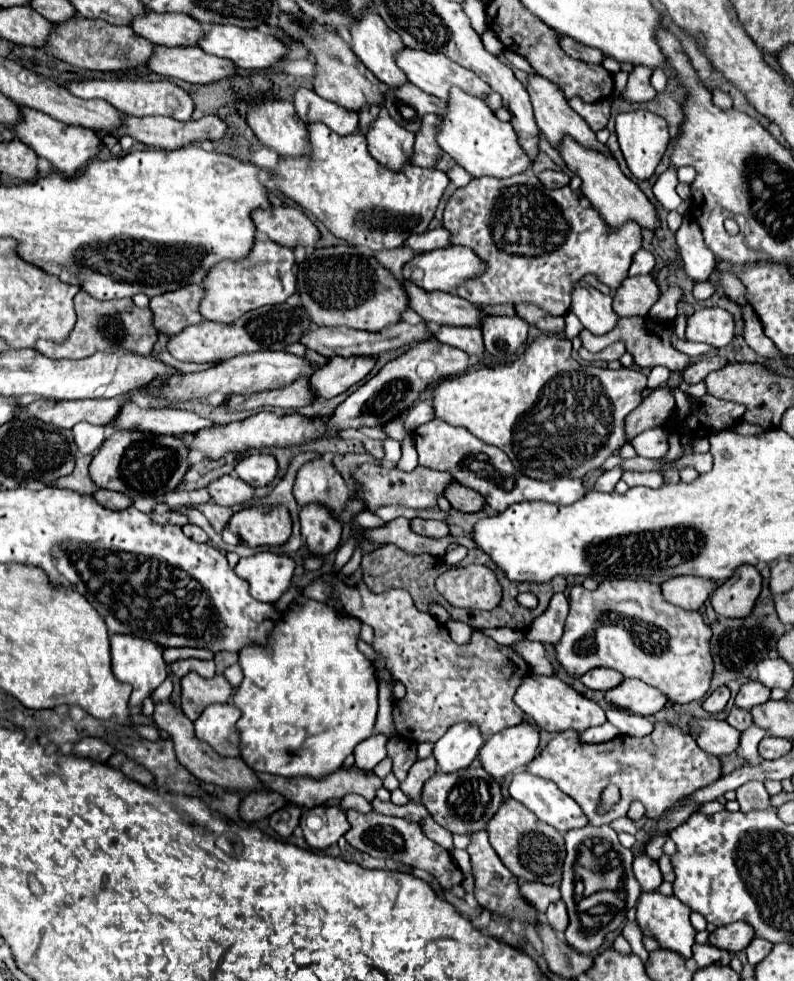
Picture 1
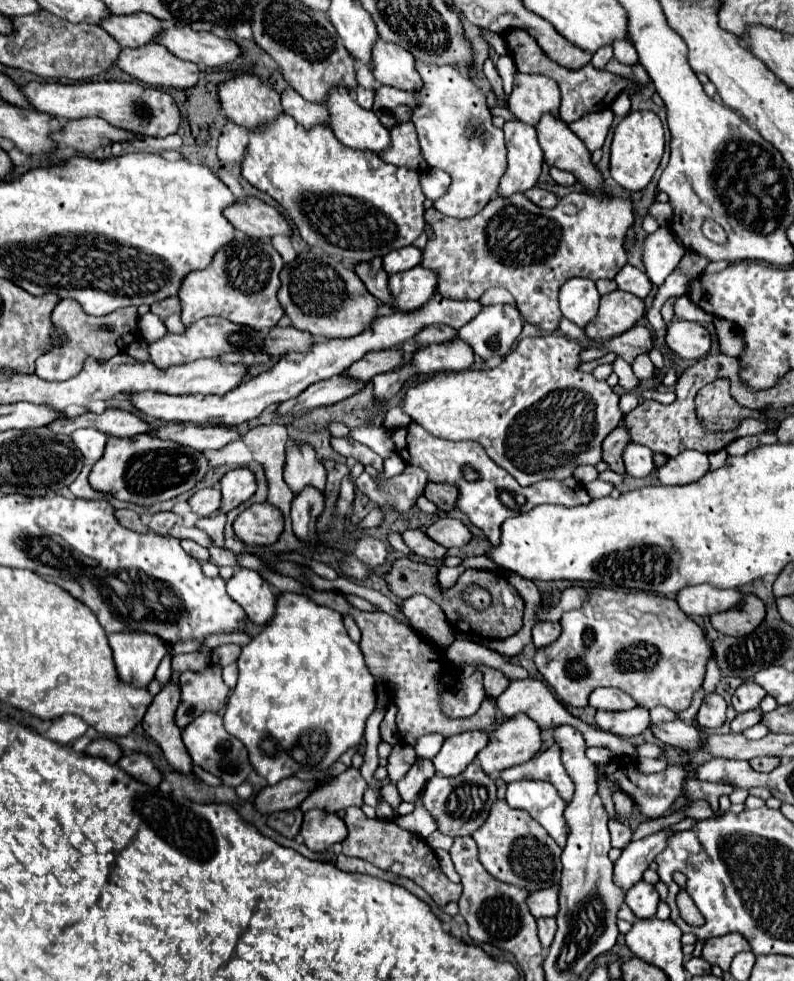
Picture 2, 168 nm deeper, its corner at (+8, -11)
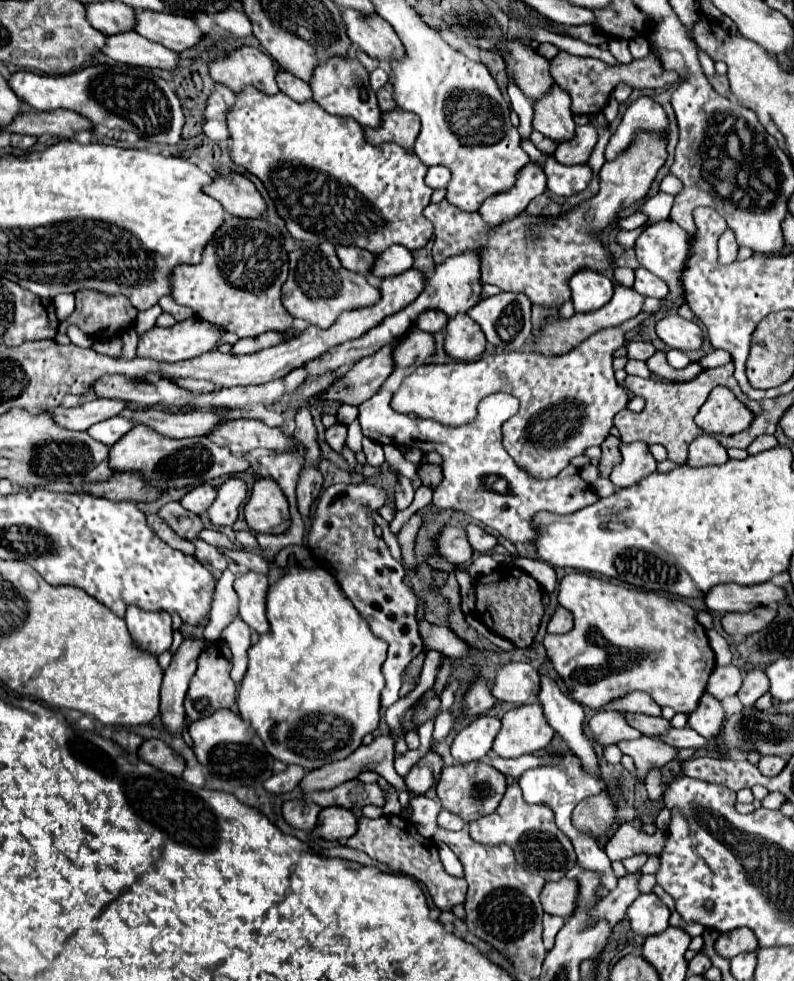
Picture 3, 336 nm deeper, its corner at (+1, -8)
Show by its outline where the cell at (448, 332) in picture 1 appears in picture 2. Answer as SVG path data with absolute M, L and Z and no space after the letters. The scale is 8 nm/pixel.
M429 325L415 335L415 341L423 347L431 343L447 343L447 341L453 341L455 337L457 337L457 329L451 329L447 325Z

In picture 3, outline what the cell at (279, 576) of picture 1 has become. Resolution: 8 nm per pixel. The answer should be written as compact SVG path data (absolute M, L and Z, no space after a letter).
M246 572L236 578L234 590L238 594L238 612L242 620L256 630L258 634L268 632L266 620L266 592L268 592L268 578L266 574Z

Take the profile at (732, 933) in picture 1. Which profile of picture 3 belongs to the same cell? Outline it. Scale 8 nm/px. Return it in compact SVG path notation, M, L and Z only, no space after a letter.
M738 928L732 932L720 934L714 948L722 958L730 960L740 952L754 952L758 948L758 940L750 928Z

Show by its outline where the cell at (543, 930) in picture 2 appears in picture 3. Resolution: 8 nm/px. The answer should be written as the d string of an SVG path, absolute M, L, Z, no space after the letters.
M544 914L544 932L542 932L542 938L544 938L546 950L550 950L554 946L554 938L556 938L556 934L558 934L558 930L562 926L564 926L564 918L552 916L552 914Z

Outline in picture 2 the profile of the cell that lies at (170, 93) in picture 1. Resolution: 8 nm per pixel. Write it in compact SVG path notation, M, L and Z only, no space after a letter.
M27 83L23 85L23 93L31 101L31 105L53 117L65 119L81 119L81 117L101 117L107 123L127 129L139 131L149 137L165 137L177 133L181 123L181 113L177 103L169 93L159 87L139 85L139 83L79 83L79 85L63 85L63 83Z

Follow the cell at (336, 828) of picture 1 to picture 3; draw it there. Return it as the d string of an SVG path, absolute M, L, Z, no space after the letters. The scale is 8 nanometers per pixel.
M328 806L320 812L316 832L324 840L340 840L340 838L350 838L352 834L356 834L356 828L358 828L358 820L350 810Z

